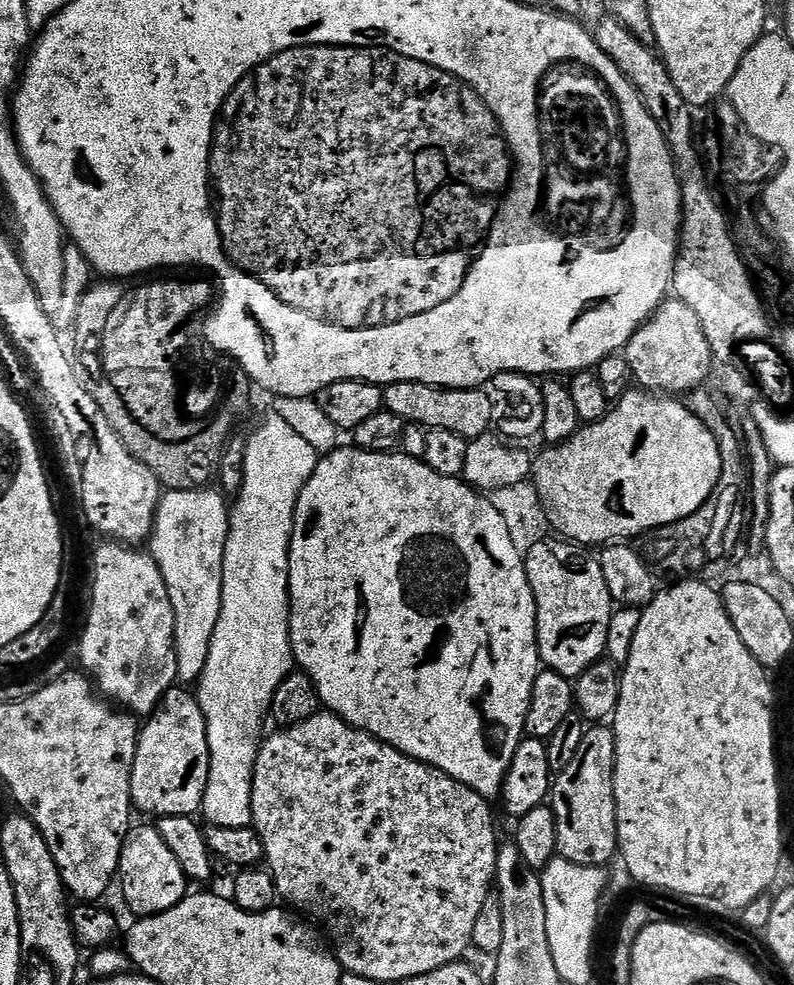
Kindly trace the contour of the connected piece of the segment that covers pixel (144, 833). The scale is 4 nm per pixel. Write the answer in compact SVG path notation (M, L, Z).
M133 827L124 838L122 854L120 855L120 871L118 873L118 888L124 891L124 900L137 913L137 917L153 916L159 912L170 910L179 900L183 900L189 891L190 880L184 875L184 870L179 864L178 858L170 850L170 846L163 840L163 836L155 827Z

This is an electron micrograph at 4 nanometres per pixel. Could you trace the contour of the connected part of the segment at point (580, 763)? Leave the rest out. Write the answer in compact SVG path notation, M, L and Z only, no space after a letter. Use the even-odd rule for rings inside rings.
M592 726L585 731L582 742L578 746L578 754L574 754L574 762L570 762L570 766L566 766L566 770L562 770L555 777L552 790L550 793L550 807L554 818L556 819L556 850L559 859L569 860L578 866L586 866L587 868L604 868L611 862L612 856L617 855L618 845L618 826L616 825L616 799L614 798L614 766L616 765L616 739L612 733L611 727L608 726Z

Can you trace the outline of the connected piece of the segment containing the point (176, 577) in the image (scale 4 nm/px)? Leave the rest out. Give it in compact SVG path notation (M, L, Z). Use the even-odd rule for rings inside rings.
M212 486L186 489L184 491L165 491L161 495L160 503L156 505L156 523L154 531L150 537L150 555L156 561L157 566L162 570L162 576L166 578L166 586L170 590L170 602L174 606L174 618L176 619L176 657L178 658L179 679L199 681L204 673L206 658L210 654L210 644L214 638L214 628L218 626L220 611L222 610L222 584L224 578L224 555L226 554L226 538L228 537L228 517L230 515L229 501L224 501L224 496L220 492L215 492Z

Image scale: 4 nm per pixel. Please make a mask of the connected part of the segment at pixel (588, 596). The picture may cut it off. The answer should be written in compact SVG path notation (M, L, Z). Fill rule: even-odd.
M545 538L527 549L524 569L536 599L536 641L540 647L540 658L545 669L569 678L583 674L592 664L599 664L605 655L610 634L610 622L614 601L603 577L601 561L594 555L587 556L579 544L563 538Z

